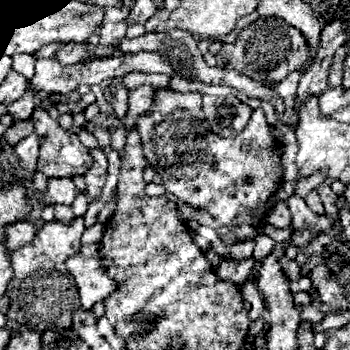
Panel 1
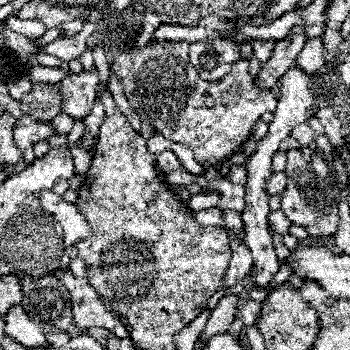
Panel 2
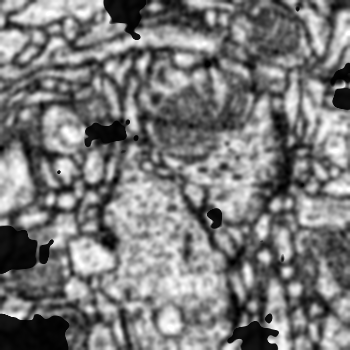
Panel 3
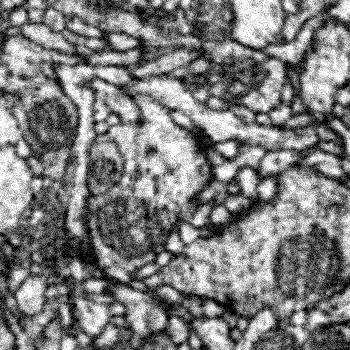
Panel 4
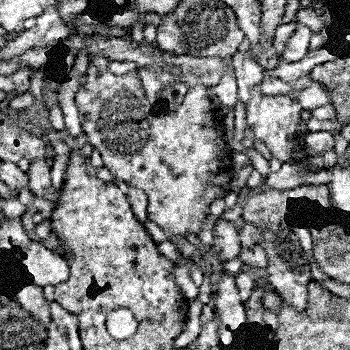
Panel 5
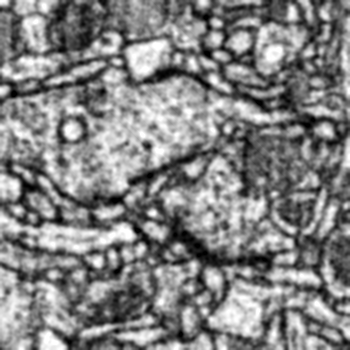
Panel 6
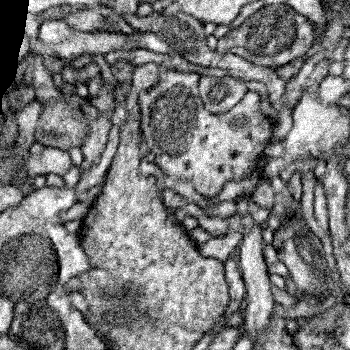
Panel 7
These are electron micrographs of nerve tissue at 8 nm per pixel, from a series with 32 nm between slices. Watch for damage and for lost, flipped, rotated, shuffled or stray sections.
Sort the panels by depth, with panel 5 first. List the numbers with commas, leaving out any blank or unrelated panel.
5, 3, 6, 1, 7, 2, 4

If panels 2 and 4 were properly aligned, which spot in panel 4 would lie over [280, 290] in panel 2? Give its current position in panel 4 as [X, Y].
[347, 122]

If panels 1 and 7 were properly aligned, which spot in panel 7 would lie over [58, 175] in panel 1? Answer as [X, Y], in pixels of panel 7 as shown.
[56, 146]

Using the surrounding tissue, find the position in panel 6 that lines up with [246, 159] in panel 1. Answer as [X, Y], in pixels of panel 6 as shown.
[246, 226]

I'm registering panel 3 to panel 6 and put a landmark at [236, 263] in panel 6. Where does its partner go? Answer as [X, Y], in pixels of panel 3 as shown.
[285, 149]

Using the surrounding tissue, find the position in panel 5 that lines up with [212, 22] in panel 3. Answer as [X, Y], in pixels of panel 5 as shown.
[139, 35]

